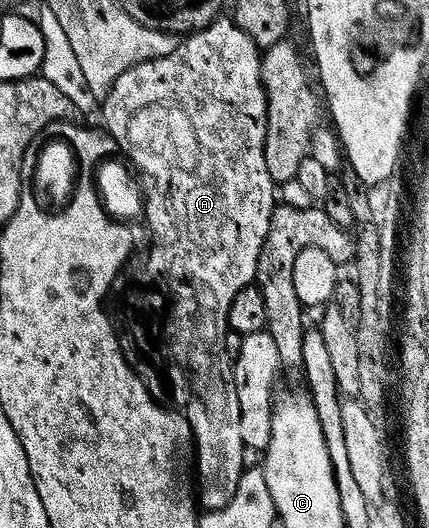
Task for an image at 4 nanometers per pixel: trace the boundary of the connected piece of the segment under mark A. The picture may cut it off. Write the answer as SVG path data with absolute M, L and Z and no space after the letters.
M219 16L205 29L197 29L195 33L183 36L178 46L168 55L153 57L128 67L128 71L124 71L124 75L120 75L116 83L112 83L106 96L101 98L101 111L103 121L101 124L105 132L109 133L112 139L116 139L116 143L120 143L120 147L126 152L127 162L131 166L135 165L139 175L142 176L142 193L146 196L144 216L150 220L153 233L160 238L161 246L168 255L168 261L172 263L172 274L176 279L179 303L171 310L171 318L175 320L172 325L172 335L176 343L171 344L170 353L173 362L175 359L186 371L190 398L187 399L186 405L184 404L184 416L194 436L196 501L206 511L223 509L228 507L228 503L232 503L232 495L236 495L236 487L240 483L240 475L244 468L242 460L248 456L244 439L240 439L240 403L236 399L233 358L224 349L224 340L227 339L230 331L227 315L229 305L236 295L240 294L241 289L255 284L254 276L260 259L260 251L264 247L264 239L268 235L272 211L276 204L276 183L268 175L266 162L266 86L262 84L262 53L258 44L248 39L248 35L244 35L244 31L240 31L240 27L229 16Z

